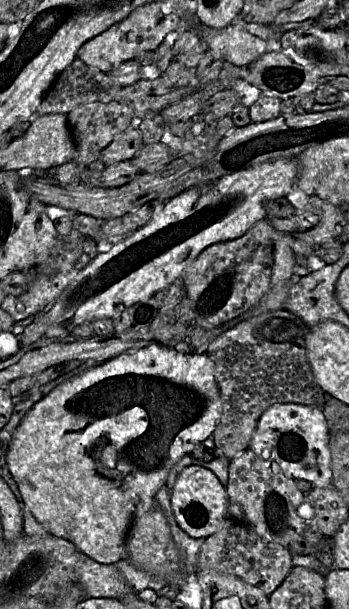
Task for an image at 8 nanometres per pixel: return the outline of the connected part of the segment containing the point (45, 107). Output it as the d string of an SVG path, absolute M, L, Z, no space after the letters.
M75 59L55 79L36 109L37 116L51 113L68 114L73 108L89 102L120 102L118 85L108 73L86 65L82 60Z

